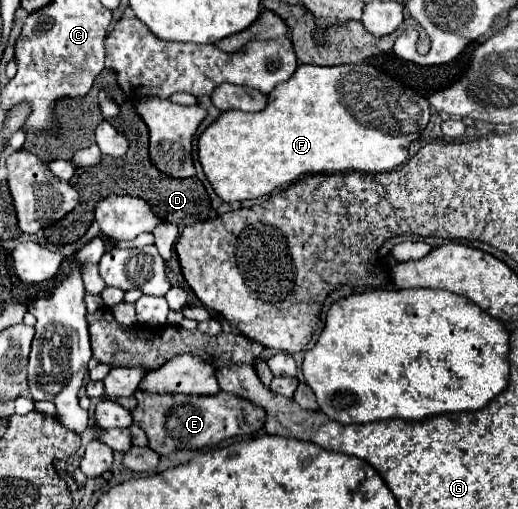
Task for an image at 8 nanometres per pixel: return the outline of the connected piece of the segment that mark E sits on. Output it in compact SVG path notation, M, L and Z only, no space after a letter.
M135 391L135 397L139 405L131 411L133 423L147 433L149 447L161 455L179 449L203 449L235 435L251 435L265 423L261 407L223 391L217 395L153 395Z

